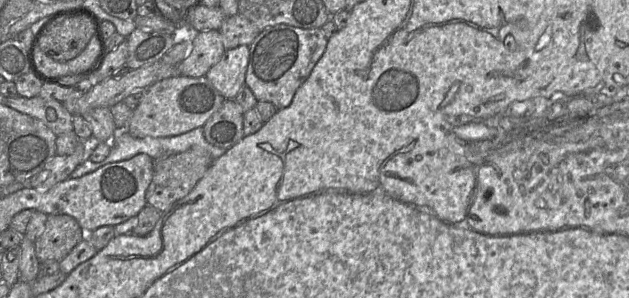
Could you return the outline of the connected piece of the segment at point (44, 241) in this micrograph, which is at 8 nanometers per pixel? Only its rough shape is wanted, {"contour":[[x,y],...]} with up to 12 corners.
{"contour":[[48,215],[34,242],[40,263],[62,261],[85,232],[71,216]]}

